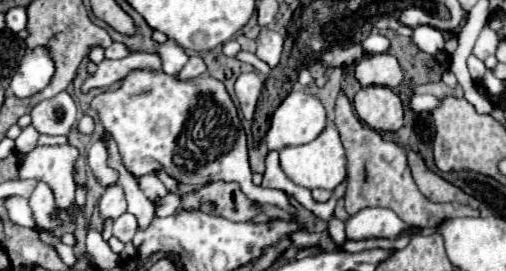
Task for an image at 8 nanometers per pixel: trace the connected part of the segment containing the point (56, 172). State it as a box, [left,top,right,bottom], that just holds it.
[20,145,78,221]

